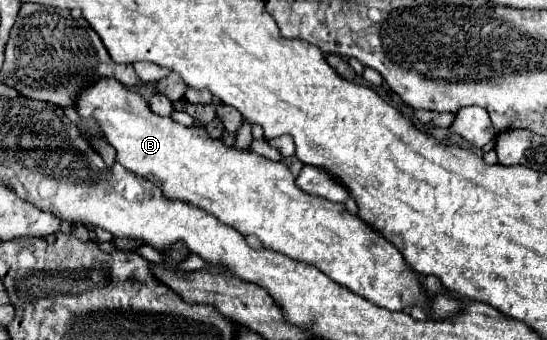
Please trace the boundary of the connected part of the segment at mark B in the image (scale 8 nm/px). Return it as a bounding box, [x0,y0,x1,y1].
[77,79,463,319]

